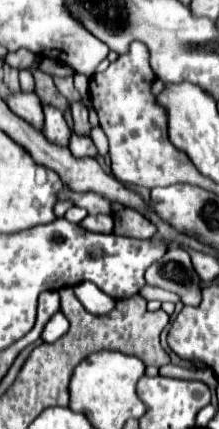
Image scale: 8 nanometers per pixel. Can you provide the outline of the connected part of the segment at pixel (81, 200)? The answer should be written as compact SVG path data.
M65 187L63 199L73 199L75 205L87 209L91 215L93 213L111 213L109 211L109 201L103 199L101 195L91 195L91 193L87 193L87 195L73 195L73 191L67 191L67 187Z

